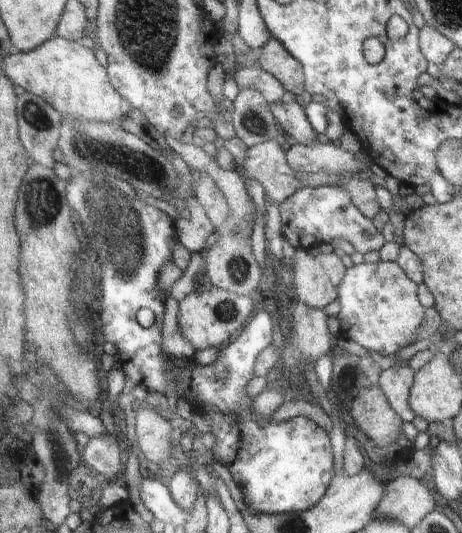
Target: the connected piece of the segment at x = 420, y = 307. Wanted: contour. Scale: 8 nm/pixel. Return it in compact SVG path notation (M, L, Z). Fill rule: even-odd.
M388 261L363 262L348 268L339 286L340 313L337 318L341 336L358 343L368 351L392 357L400 348L410 346L423 334L423 320L428 306L420 302L420 282L404 266Z

